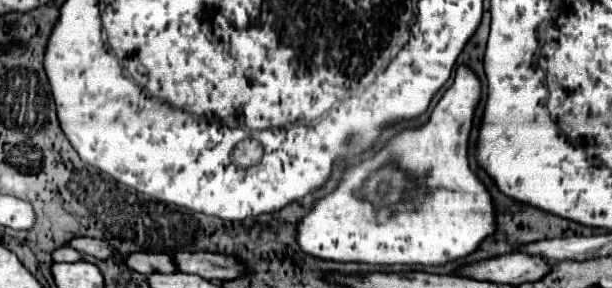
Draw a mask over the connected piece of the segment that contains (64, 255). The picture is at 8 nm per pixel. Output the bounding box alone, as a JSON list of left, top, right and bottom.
[52,246,80,262]

